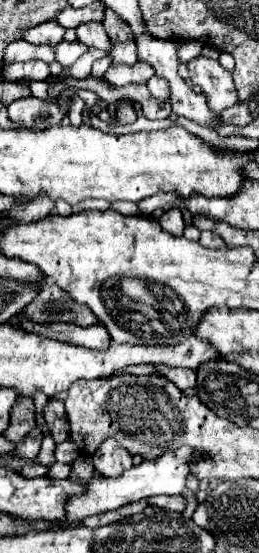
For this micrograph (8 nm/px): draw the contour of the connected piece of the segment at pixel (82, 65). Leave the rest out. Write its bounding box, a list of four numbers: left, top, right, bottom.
[45,47,107,83]

